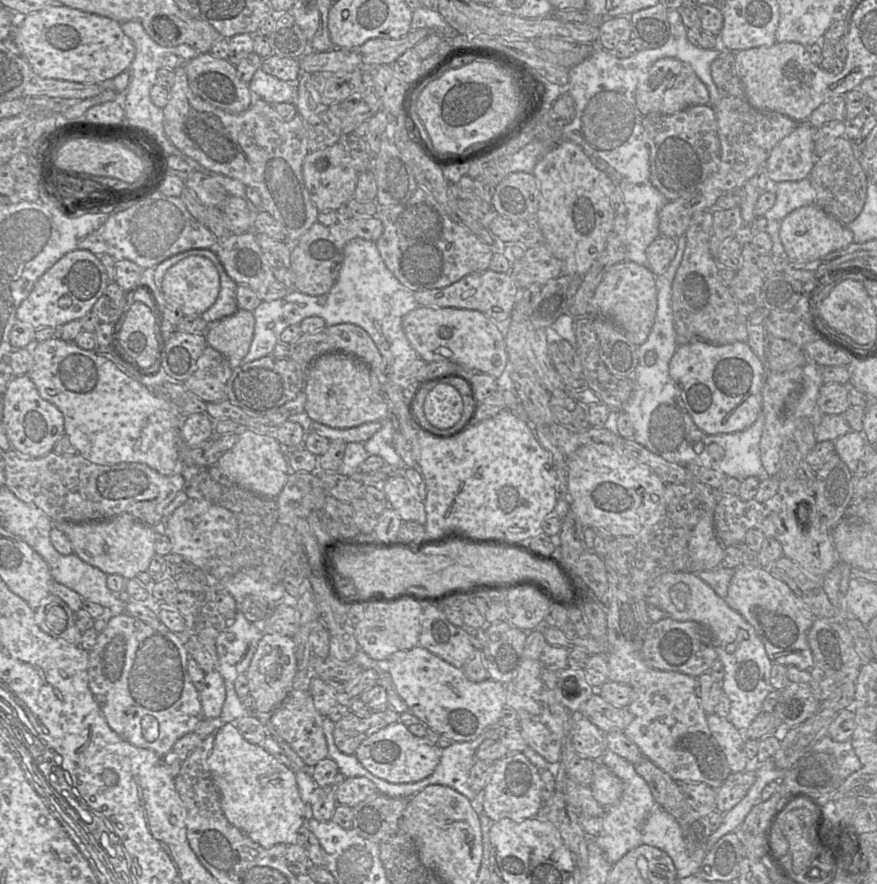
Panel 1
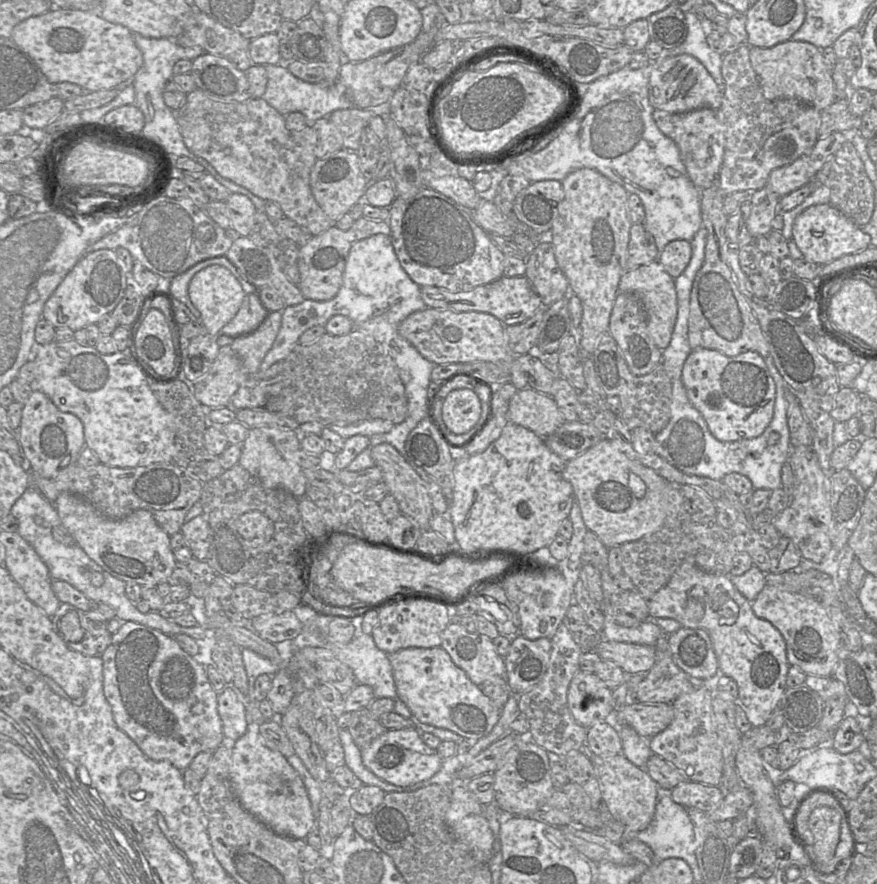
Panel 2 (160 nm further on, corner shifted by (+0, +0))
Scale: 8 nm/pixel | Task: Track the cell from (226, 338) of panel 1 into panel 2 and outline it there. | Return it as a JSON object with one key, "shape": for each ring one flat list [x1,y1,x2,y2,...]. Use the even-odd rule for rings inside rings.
{"shape":[[281,311,269,312,252,333,233,338,231,349,241,359,250,375,260,370,261,363,271,349,281,327]]}

